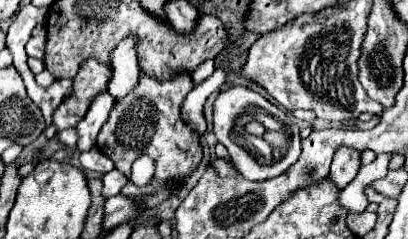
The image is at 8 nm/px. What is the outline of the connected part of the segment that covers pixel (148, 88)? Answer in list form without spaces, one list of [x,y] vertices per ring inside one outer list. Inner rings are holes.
[[[139,69],[137,87],[125,97],[115,99],[109,121],[99,131],[97,149],[107,155],[127,179],[131,177],[131,165],[139,155],[149,155],[155,161],[155,175],[151,177],[149,185],[137,187],[129,179],[129,183],[121,189],[123,195],[135,197],[139,193],[155,193],[159,185],[185,179],[197,169],[203,155],[199,133],[181,119],[181,105],[193,87],[195,83],[189,73],[177,73],[171,79],[155,79]]]

